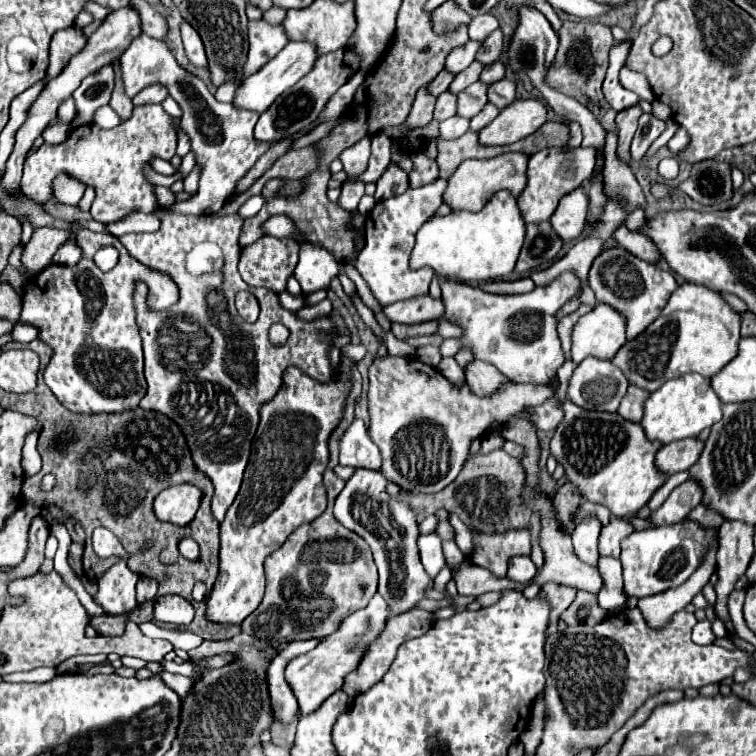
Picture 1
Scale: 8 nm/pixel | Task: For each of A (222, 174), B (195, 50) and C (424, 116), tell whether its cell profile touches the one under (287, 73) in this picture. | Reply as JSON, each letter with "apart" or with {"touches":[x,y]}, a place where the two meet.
{"A":{"touches":[245,109]},"B":"apart","C":"apart"}

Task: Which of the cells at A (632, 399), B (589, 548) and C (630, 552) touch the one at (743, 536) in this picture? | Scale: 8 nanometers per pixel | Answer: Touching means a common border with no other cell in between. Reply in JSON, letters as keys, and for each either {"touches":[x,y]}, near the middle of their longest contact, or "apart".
{"A":"apart","B":"apart","C":{"touches":[718,537]}}

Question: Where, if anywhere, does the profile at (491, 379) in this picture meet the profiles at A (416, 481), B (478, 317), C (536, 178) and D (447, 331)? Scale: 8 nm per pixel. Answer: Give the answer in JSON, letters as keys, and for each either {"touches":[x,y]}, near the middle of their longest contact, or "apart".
{"A":{"touches":[485,396]},"B":{"touches":[495,367]},"C":"apart","D":"apart"}

